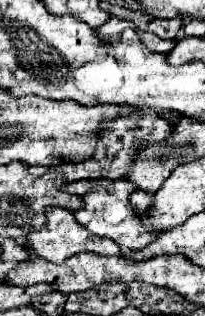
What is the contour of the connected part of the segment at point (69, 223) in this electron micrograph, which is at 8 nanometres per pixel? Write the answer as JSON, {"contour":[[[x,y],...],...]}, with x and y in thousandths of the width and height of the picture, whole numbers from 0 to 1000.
{"contour":[[[263,655],[234,661],[234,712],[176,737],[117,756],[117,775],[137,775],[185,813],[254,826],[254,832],[293,832],[332,813],[351,813],[351,801],[400,801],[400,794],[449,794],[449,801],[527,801],[527,807],[566,807],[576,801],[576,775],[566,763],[527,756],[527,750],[478,750],[478,744],[439,744],[429,725],[410,712],[390,712],[361,693],[361,674],[302,655]]]}

